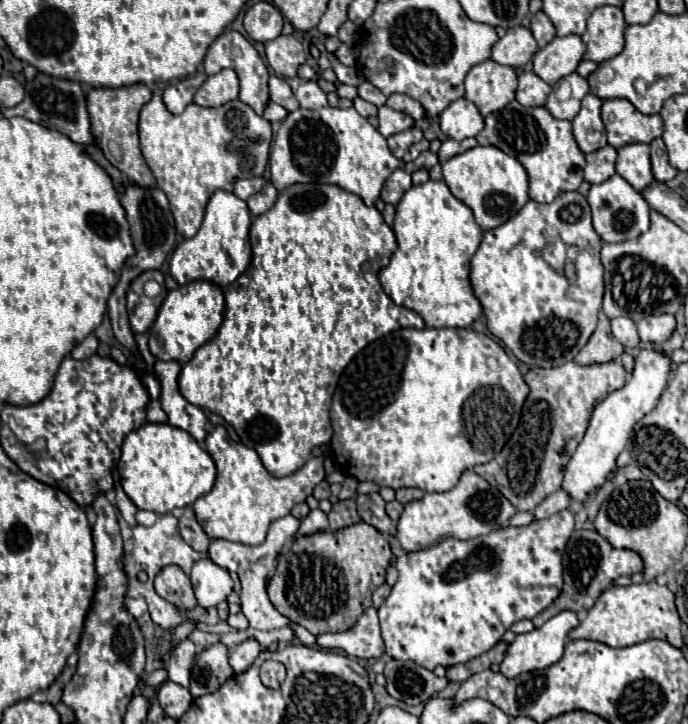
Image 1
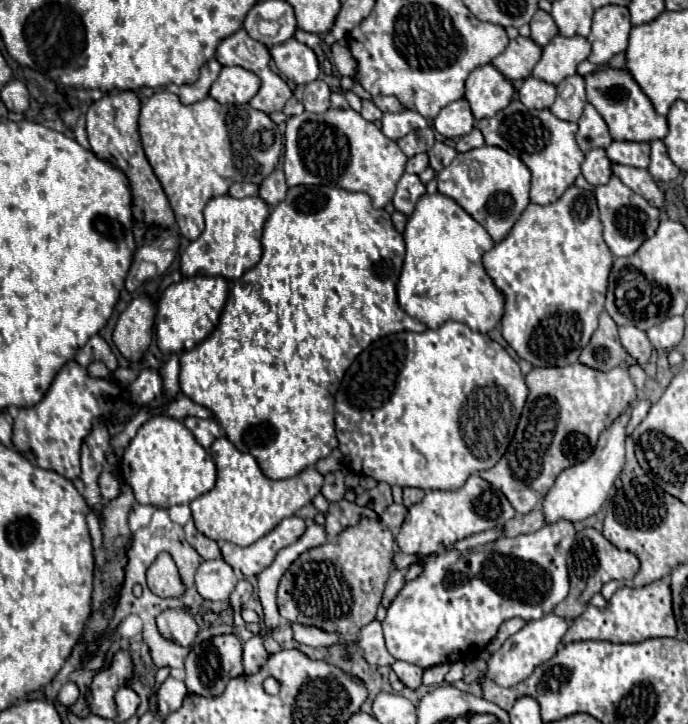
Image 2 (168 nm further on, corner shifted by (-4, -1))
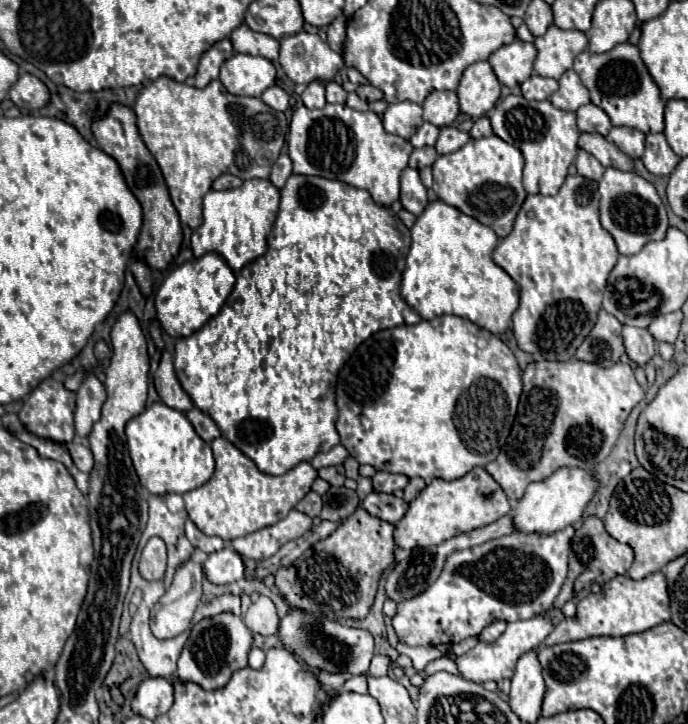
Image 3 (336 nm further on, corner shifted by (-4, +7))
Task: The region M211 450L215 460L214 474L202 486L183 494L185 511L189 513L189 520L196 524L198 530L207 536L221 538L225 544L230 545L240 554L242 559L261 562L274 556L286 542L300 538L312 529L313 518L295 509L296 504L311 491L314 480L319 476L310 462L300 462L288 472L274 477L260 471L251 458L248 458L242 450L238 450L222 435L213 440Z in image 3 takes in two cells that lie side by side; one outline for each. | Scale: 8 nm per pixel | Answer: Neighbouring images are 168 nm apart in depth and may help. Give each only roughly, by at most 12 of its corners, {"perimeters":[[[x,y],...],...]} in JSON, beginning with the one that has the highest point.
{"perimeters":[[[220,435],[214,474],[183,494],[198,530],[225,544],[273,526],[319,476],[274,477]],[[293,509],[283,520],[228,545],[261,562],[308,533],[313,518]]]}

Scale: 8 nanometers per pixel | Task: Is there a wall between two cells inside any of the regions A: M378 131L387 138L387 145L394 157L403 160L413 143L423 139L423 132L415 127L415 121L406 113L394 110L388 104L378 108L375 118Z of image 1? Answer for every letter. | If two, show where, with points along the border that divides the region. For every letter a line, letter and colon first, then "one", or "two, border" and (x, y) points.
A: two, border (414, 127), (412, 126), (394, 134), (389, 134), (386, 137)

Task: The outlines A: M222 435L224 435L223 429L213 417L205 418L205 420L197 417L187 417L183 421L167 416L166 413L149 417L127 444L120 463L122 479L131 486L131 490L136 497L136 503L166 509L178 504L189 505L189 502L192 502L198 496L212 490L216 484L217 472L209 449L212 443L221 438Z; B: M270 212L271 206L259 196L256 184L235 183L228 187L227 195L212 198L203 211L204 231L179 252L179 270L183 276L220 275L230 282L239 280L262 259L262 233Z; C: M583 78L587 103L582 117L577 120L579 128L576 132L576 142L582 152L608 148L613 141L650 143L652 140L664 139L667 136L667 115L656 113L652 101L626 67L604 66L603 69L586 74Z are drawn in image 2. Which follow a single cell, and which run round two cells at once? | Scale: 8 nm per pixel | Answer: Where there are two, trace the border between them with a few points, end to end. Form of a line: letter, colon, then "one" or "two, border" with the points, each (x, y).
A: two, border (183, 421), (185, 427), (208, 451)
B: two, border (227, 195), (238, 198), (258, 195)
C: two, border (587, 103), (601, 115), (607, 125), (609, 136), (613, 140)

